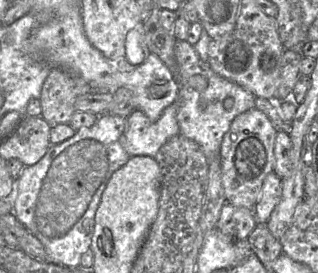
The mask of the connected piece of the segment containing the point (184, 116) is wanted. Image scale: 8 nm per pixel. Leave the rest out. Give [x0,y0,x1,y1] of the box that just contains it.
[177,71,255,163]

